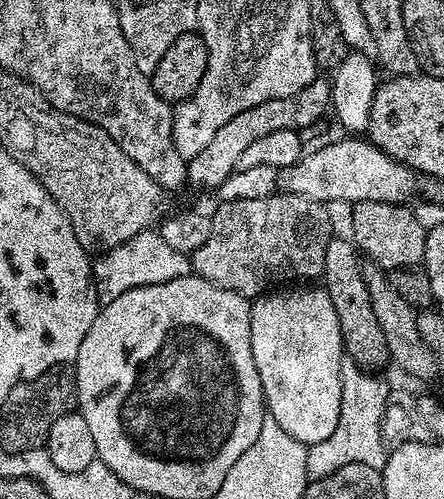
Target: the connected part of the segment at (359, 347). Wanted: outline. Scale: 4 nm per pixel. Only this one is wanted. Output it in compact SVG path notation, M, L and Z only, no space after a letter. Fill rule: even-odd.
M334 236L326 244L322 286L334 304L334 312L338 312L338 328L342 328L345 355L365 368L380 368L376 366L389 365L390 362L386 336L382 336L378 316L374 316L374 304L370 304L370 292L366 292L362 255L357 250L355 242L344 238Z

